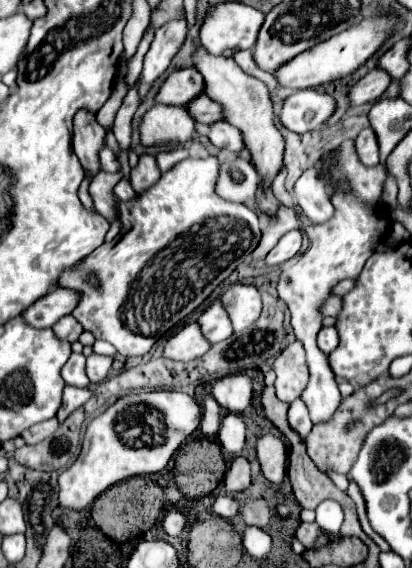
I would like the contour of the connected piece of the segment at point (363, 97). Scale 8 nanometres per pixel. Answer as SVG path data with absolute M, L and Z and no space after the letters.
M378 68L378 70L368 72L360 82L356 82L352 86L352 94L350 94L352 106L378 100L382 96L382 92L390 86L390 82L392 82L392 76L386 70Z

